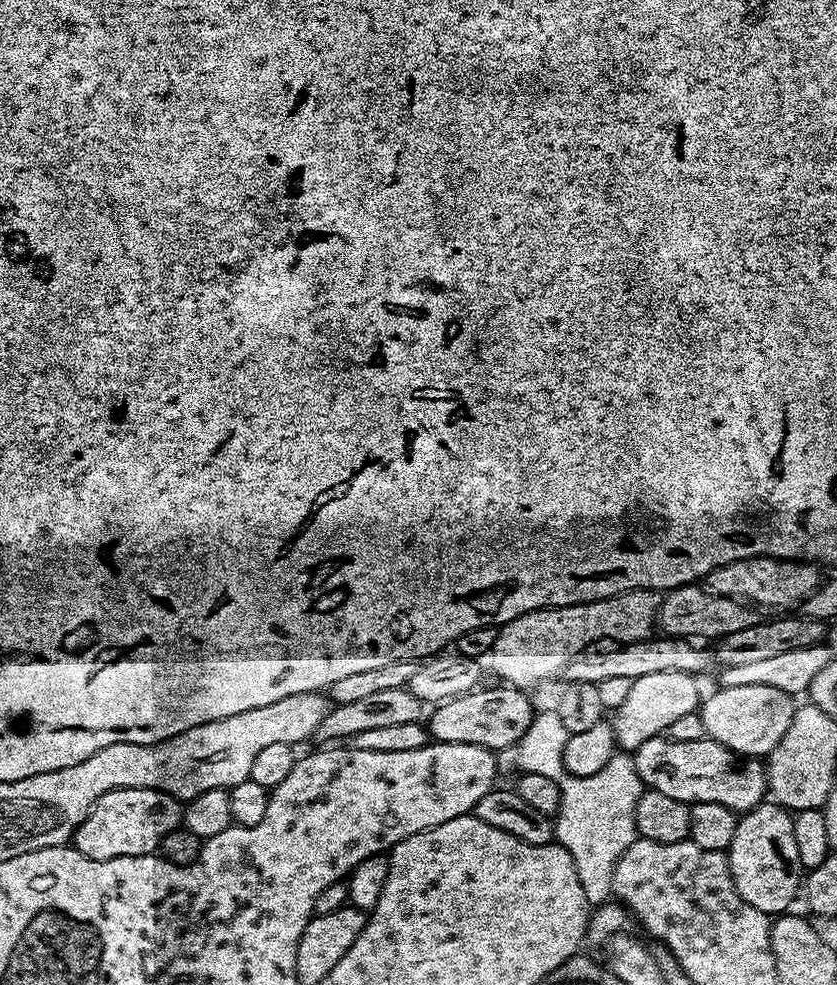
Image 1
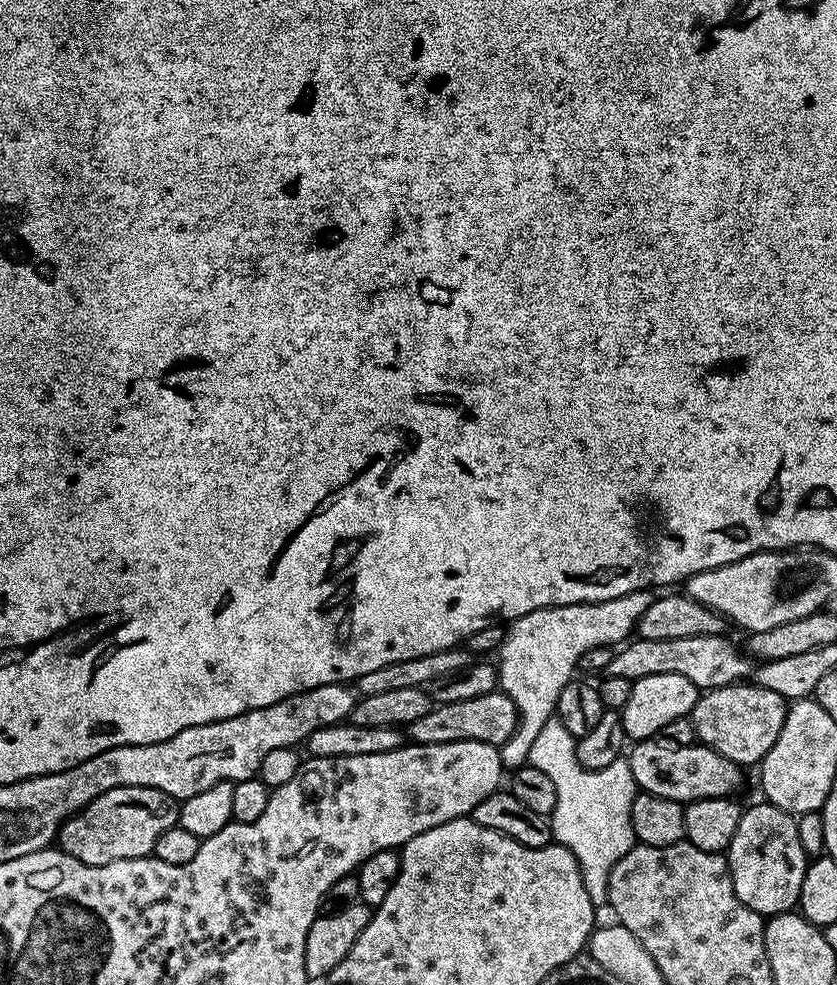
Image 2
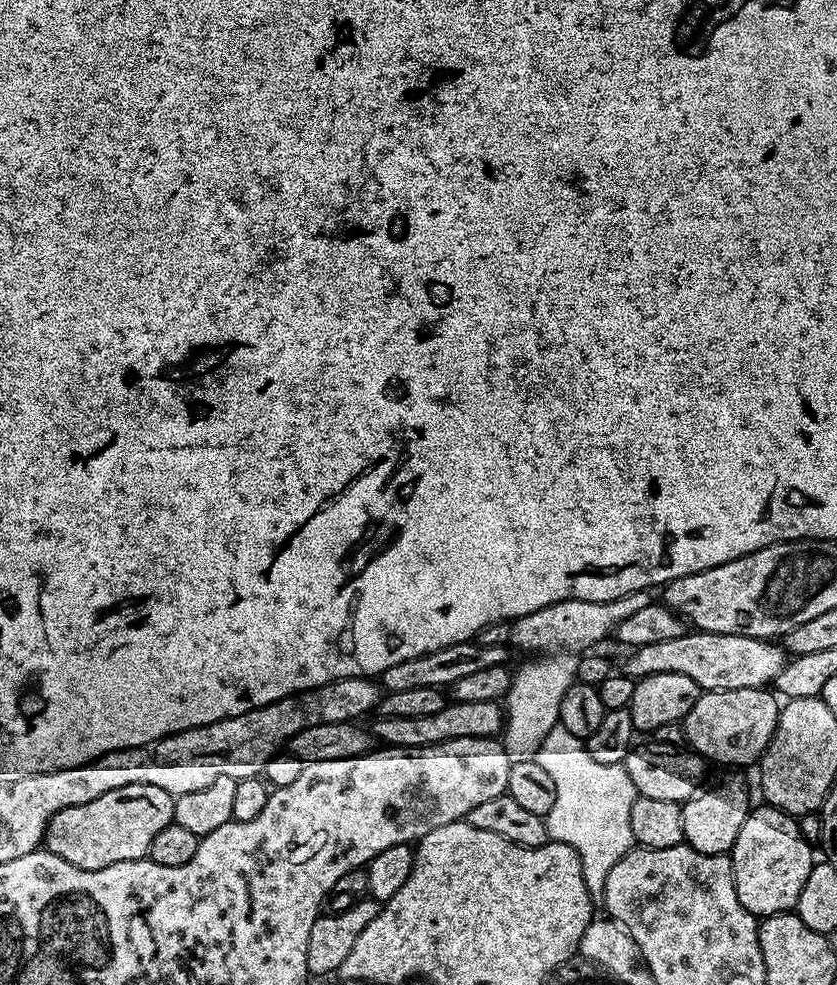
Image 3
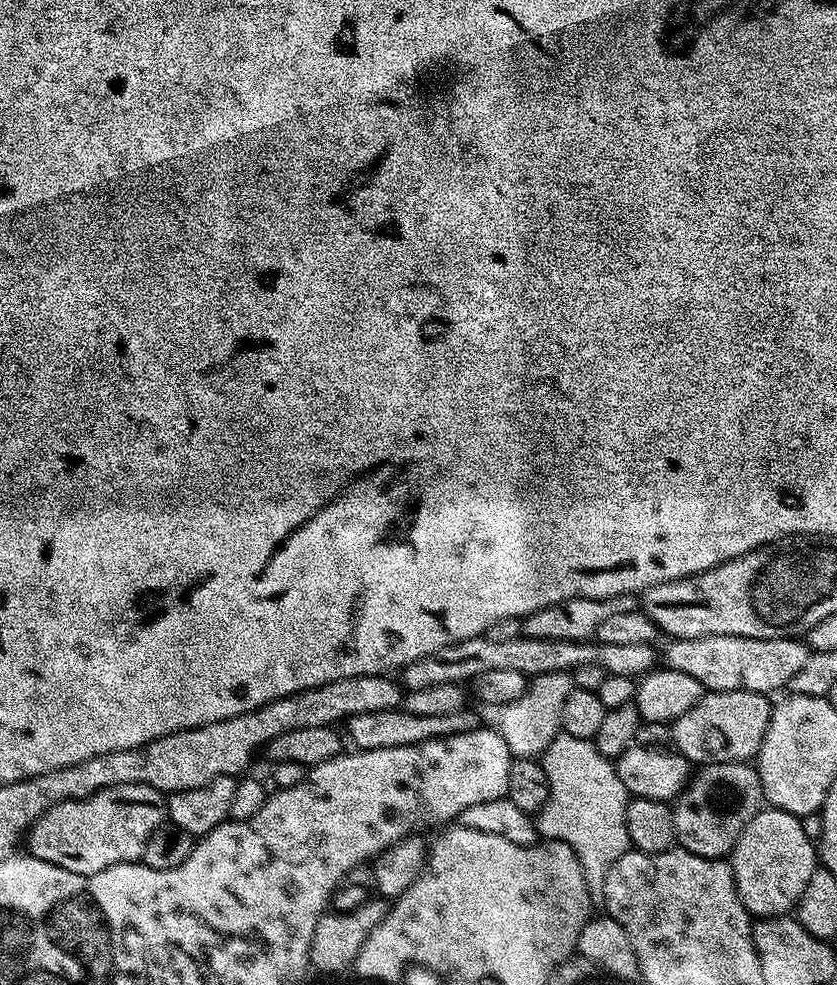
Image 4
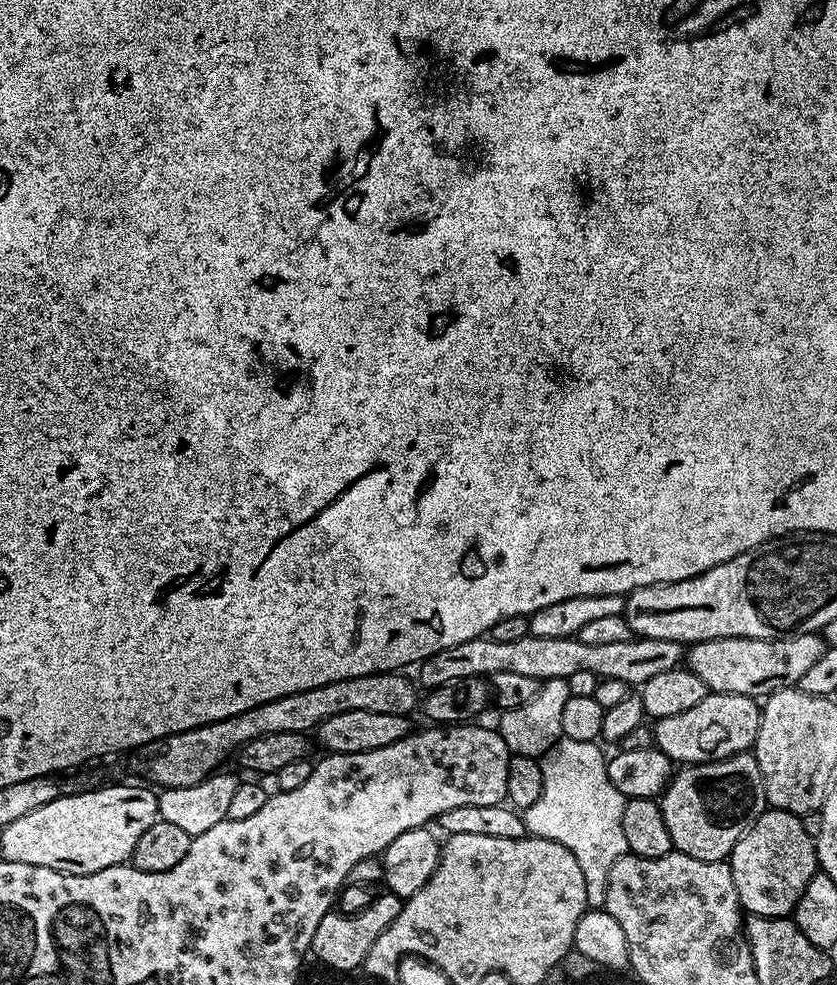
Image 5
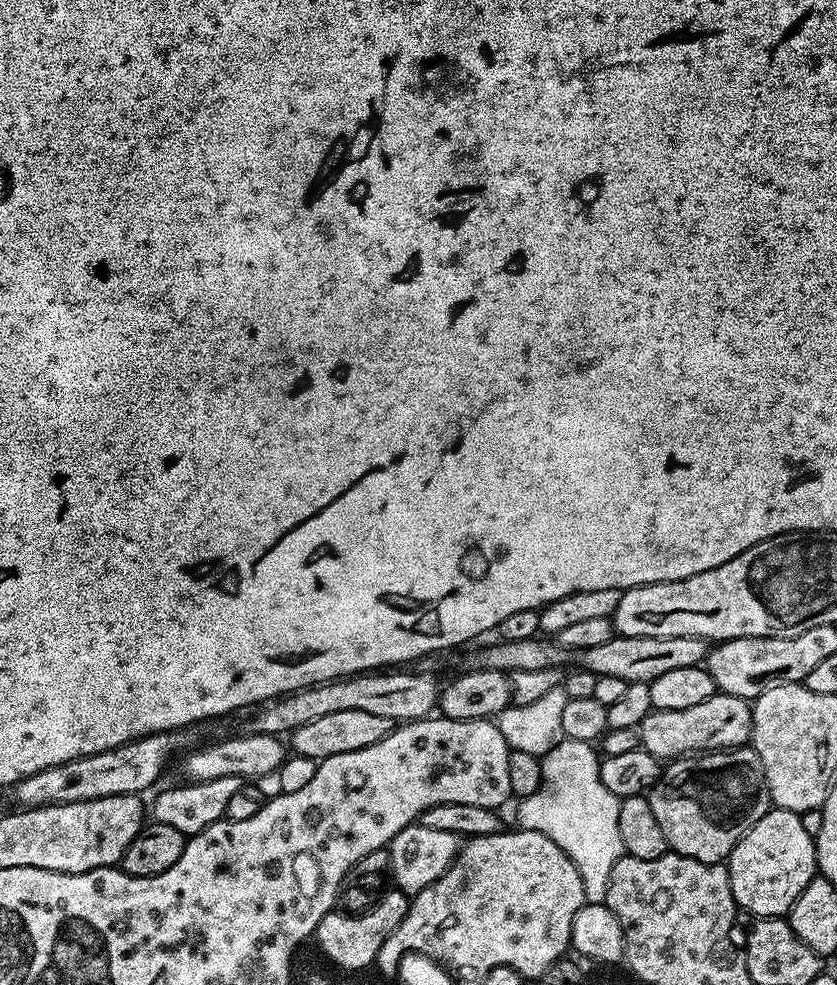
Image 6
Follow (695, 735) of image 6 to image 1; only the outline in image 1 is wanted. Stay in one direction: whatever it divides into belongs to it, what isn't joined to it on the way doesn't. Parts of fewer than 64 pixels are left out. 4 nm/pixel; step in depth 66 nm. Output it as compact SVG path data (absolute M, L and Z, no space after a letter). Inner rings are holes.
M730 686L729 688L717 687L713 696L705 695L698 709L702 718L705 737L729 748L739 757L764 758L768 753L782 742L782 734L786 734L790 722L794 722L798 704L786 690L777 690L775 686Z

